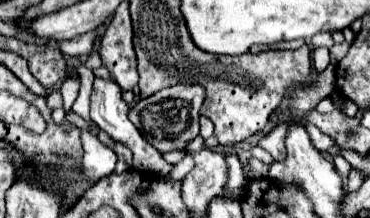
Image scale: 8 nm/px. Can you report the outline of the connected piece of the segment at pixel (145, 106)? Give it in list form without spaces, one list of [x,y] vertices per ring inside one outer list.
[[[177,84],[173,88],[163,88],[149,98],[141,98],[131,110],[129,120],[137,126],[141,136],[159,152],[181,150],[199,134],[199,108],[205,100],[205,88],[199,84]]]

